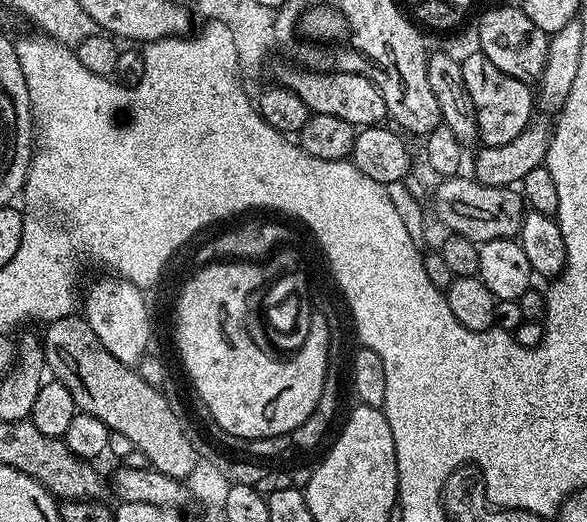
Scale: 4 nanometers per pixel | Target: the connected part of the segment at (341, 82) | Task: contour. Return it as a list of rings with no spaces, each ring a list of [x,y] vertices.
[[[292,67],[282,81],[283,88],[294,91],[306,103],[312,113],[334,115],[337,119],[346,119],[346,123],[357,127],[376,127],[380,120],[388,117],[386,99],[370,79],[360,73],[333,73],[331,71],[313,71],[303,67]]]

